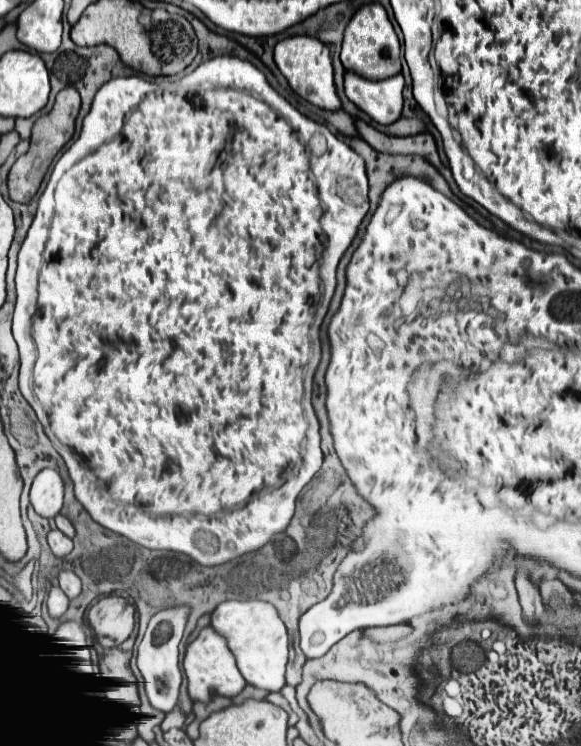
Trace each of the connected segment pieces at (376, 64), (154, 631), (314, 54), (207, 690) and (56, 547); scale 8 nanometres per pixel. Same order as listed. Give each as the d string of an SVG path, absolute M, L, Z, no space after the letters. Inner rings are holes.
M379 3L363 5L349 21L343 37L343 49L341 49L341 63L345 71L357 73L361 77L379 81L401 73L401 45L399 37L385 13L385 9Z
M169 607L169 609L159 611L157 615L153 615L149 621L149 627L145 631L145 637L137 647L137 667L145 681L147 699L155 709L159 709L163 713L171 713L175 709L177 697L179 697L179 685L181 685L179 641L183 637L187 613L189 613L187 607Z
M297 35L297 37L289 37L289 39L279 41L275 45L275 63L277 63L279 71L285 75L289 87L297 95L301 95L305 101L309 101L315 107L325 109L325 111L339 111L341 109L341 101L337 97L335 83L333 83L331 53L329 53L327 45L323 45L319 39L307 37L307 35Z
M205 627L199 637L189 643L185 659L183 659L183 671L187 677L187 693L193 701L201 701L207 703L213 695L223 695L223 697L235 697L243 691L245 687L245 679L241 677L237 665L235 665L235 657L231 655L227 641L213 631L213 627Z
M51 529L49 535L47 535L47 543L51 547L51 551L57 555L57 557L65 557L71 553L73 549L73 541L69 537L65 537L59 529Z

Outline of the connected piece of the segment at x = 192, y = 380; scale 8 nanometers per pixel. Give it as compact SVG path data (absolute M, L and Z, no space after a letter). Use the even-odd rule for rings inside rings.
M215 53L215 57L201 61L192 75L183 75L182 72L177 75L145 75L141 71L135 71L133 67L129 69L133 71L131 75L119 75L117 61L117 75L97 91L91 111L83 119L81 135L57 161L46 188L39 197L37 215L21 245L15 277L17 305L13 315L13 337L17 341L21 357L19 389L27 403L33 407L55 449L65 459L75 493L83 493L77 499L91 515L91 519L95 519L95 523L107 527L109 531L115 531L117 535L127 537L141 547L183 553L203 567L215 567L245 553L259 551L265 543L271 541L273 535L283 533L293 517L297 495L313 479L313 475L317 475L323 463L321 426L313 407L311 392L321 358L319 331L337 285L337 265L343 253L353 243L359 225L369 211L365 163L325 125L319 125L305 115L295 113L295 107L291 107L291 103L287 103L283 97L279 97L275 89L271 89L265 75L255 65L251 65L249 61L241 61L239 57ZM271 475L279 479L285 477L283 485L267 487L265 477ZM119 477L137 477L137 493L133 503L119 505L123 501L113 499L113 495L109 493L111 481Z

